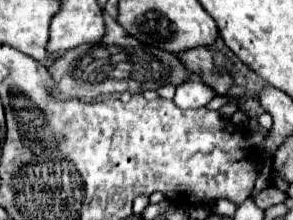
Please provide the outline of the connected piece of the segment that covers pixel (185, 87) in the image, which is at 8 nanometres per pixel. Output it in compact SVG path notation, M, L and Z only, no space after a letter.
M185 81L177 87L173 103L179 109L197 109L197 107L205 107L213 97L215 97L215 93L205 83Z

